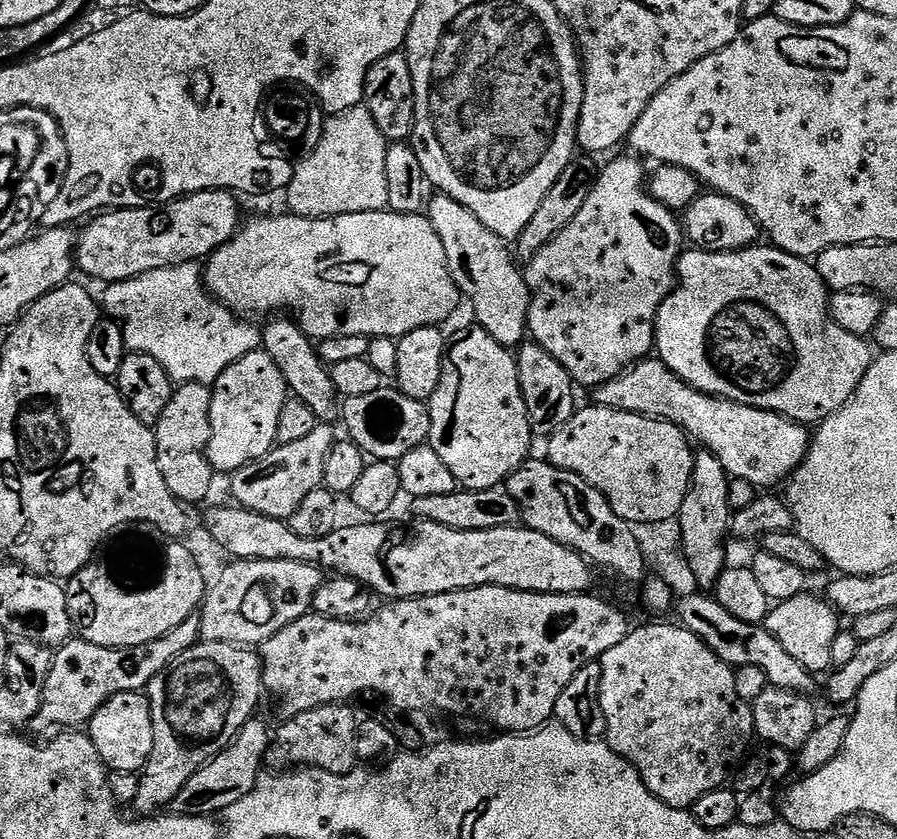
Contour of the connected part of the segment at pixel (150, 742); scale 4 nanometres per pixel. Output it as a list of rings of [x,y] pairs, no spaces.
[[[143,691],[114,694],[92,715],[86,732],[111,771],[139,773],[154,750],[152,703]]]

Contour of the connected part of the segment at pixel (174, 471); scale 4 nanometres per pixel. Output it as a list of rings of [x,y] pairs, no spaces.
[[[182,384],[173,391],[170,402],[166,402],[166,410],[162,410],[162,418],[154,426],[156,433],[156,449],[158,450],[158,470],[162,470],[162,479],[170,486],[170,494],[185,506],[200,504],[212,492],[212,476],[214,469],[208,461],[208,443],[210,442],[210,406],[212,389],[206,384]]]

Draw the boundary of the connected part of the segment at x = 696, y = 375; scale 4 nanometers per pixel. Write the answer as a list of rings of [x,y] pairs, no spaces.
[[[775,246],[760,247],[739,248],[737,252],[685,251],[676,266],[678,277],[676,287],[664,299],[656,315],[656,343],[654,348],[660,361],[671,372],[678,374],[678,378],[682,378],[682,382],[693,384],[699,392],[705,392],[711,396],[720,396],[724,400],[733,400],[751,408],[776,412],[780,416],[796,420],[805,426],[818,426],[826,418],[830,418],[838,410],[842,410],[842,406],[846,406],[846,402],[852,400],[862,378],[866,378],[866,370],[870,370],[874,352],[865,337],[850,334],[850,330],[842,330],[842,326],[832,317],[830,289],[826,286],[826,282],[822,282],[815,263],[809,262],[805,257],[783,252],[781,248]]]

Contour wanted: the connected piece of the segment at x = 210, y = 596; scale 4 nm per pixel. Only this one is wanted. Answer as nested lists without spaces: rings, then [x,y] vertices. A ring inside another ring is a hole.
[[[232,560],[229,568],[220,572],[216,581],[207,589],[200,616],[200,635],[203,643],[226,642],[259,646],[278,630],[290,626],[298,618],[313,611],[312,599],[322,583],[321,569],[315,564],[303,564],[293,560]]]

